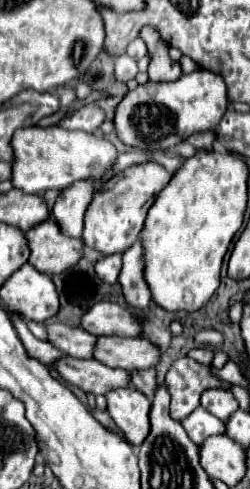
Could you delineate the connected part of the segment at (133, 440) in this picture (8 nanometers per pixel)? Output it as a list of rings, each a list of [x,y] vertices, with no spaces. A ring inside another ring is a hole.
[[[132,387],[114,389],[106,395],[106,399],[108,399],[108,413],[114,419],[114,423],[122,429],[126,441],[132,447],[140,447],[144,443],[144,437],[148,437],[150,429],[148,413],[152,401]]]

